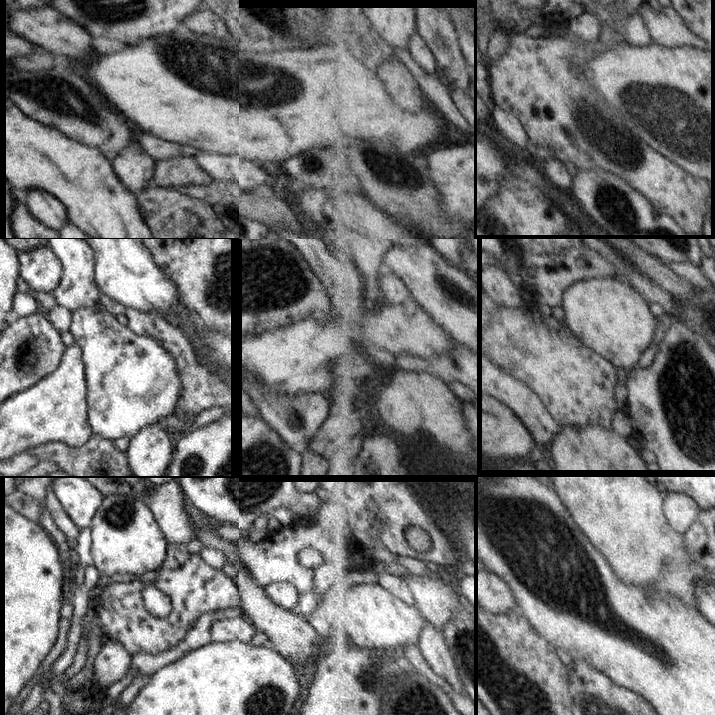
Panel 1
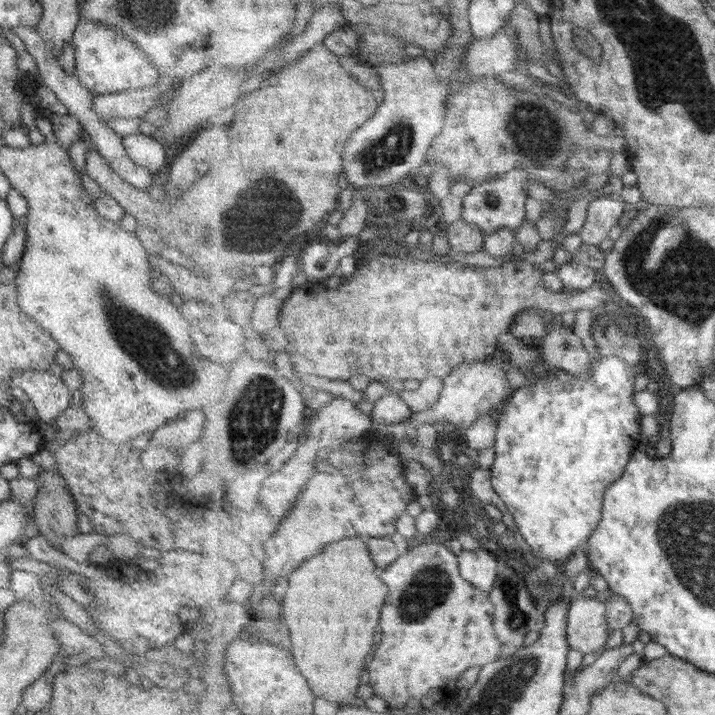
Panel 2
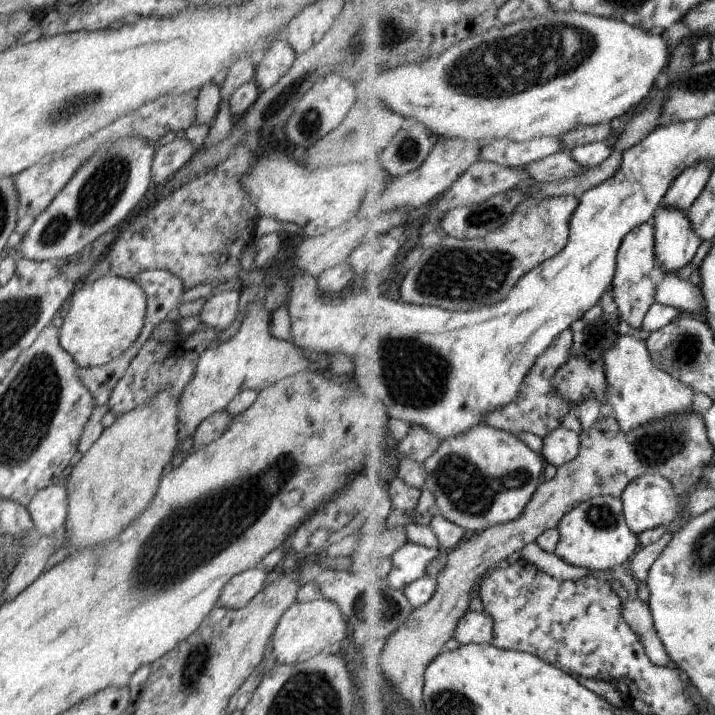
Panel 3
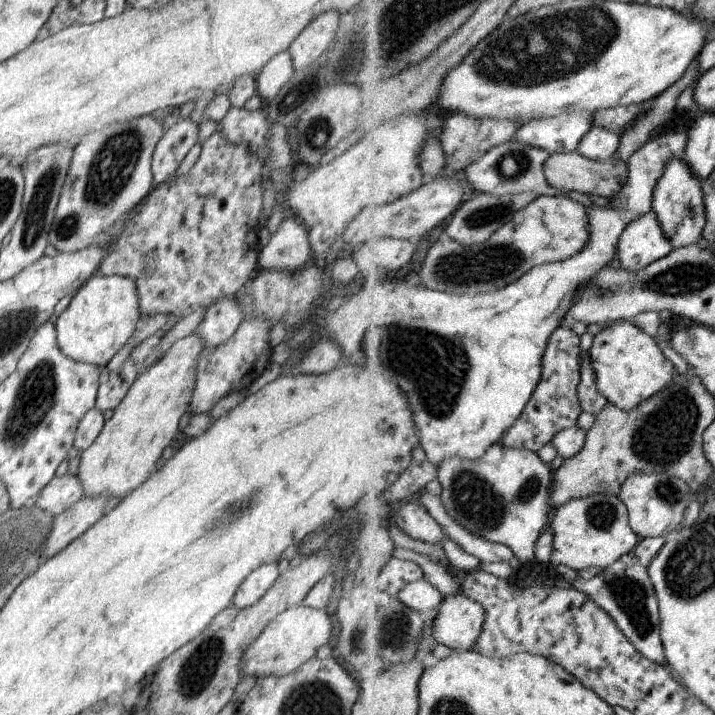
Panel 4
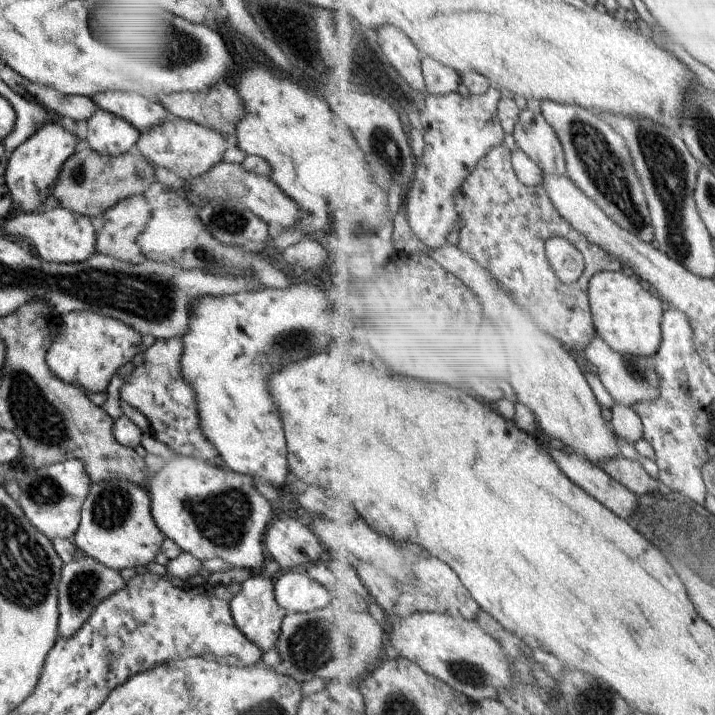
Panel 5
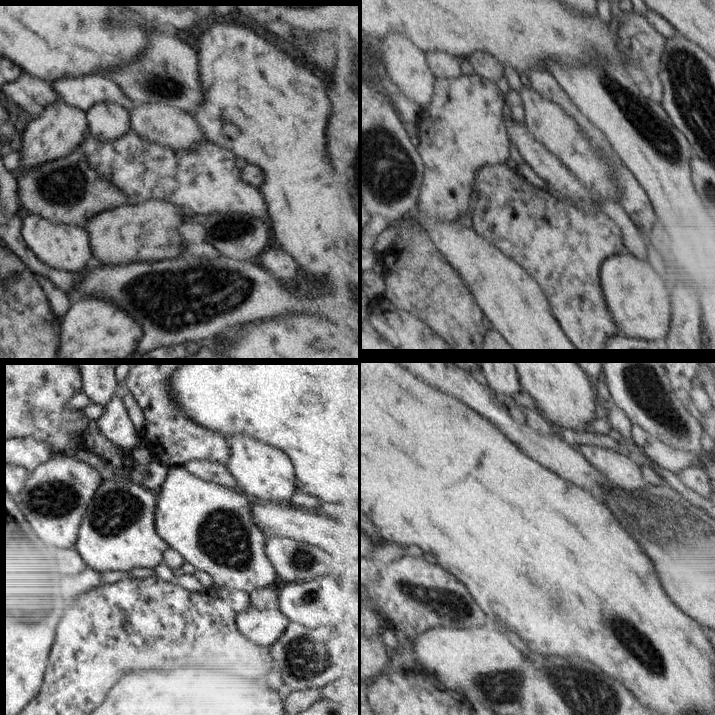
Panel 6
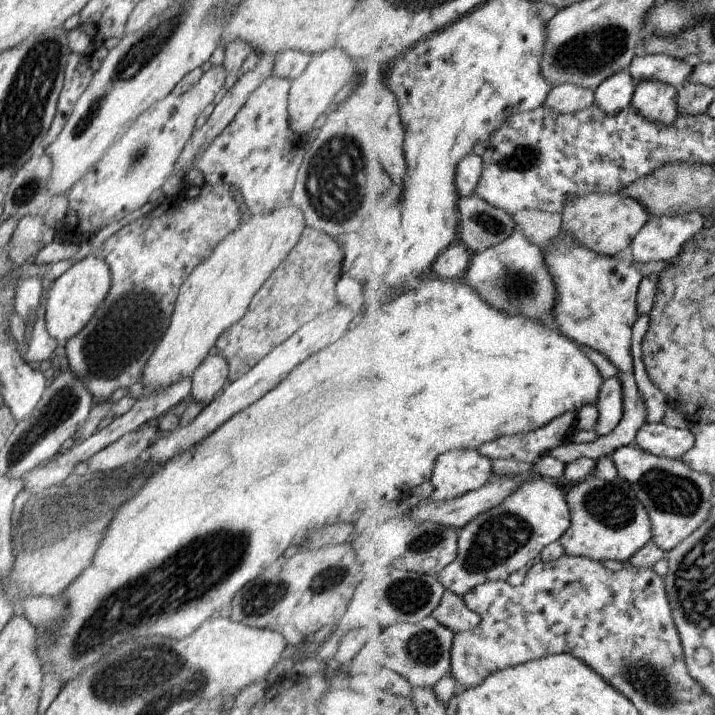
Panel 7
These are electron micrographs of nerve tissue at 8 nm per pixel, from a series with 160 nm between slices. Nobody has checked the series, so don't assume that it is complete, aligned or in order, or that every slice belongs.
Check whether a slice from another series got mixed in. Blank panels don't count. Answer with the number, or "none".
2

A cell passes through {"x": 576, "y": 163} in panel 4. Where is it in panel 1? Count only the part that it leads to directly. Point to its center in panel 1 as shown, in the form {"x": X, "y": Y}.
{"x": 170, "y": 174}

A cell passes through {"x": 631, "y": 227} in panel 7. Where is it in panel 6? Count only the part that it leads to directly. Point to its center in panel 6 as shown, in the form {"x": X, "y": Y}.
{"x": 143, "y": 232}

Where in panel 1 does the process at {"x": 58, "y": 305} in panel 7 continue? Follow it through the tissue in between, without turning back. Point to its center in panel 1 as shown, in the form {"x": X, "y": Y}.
{"x": 609, "y": 316}

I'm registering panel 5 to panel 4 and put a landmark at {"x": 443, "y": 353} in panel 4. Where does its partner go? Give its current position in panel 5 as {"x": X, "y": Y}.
{"x": 271, "y": 353}

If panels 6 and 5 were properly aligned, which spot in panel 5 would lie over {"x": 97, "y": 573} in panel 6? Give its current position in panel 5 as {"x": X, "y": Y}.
{"x": 91, "y": 566}

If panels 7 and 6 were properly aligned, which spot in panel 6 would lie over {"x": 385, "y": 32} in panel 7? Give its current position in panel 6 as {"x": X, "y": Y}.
{"x": 329, "y": 37}

